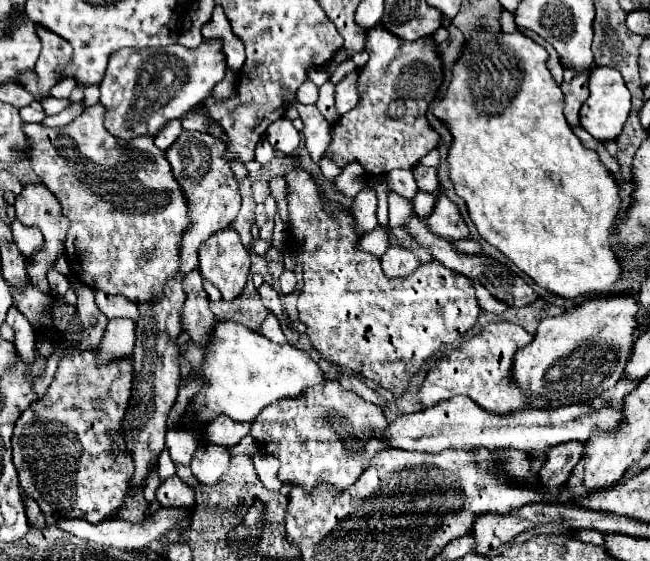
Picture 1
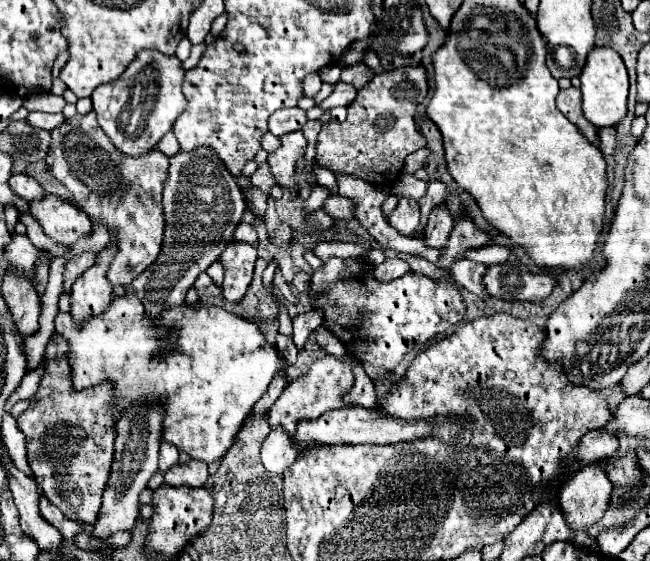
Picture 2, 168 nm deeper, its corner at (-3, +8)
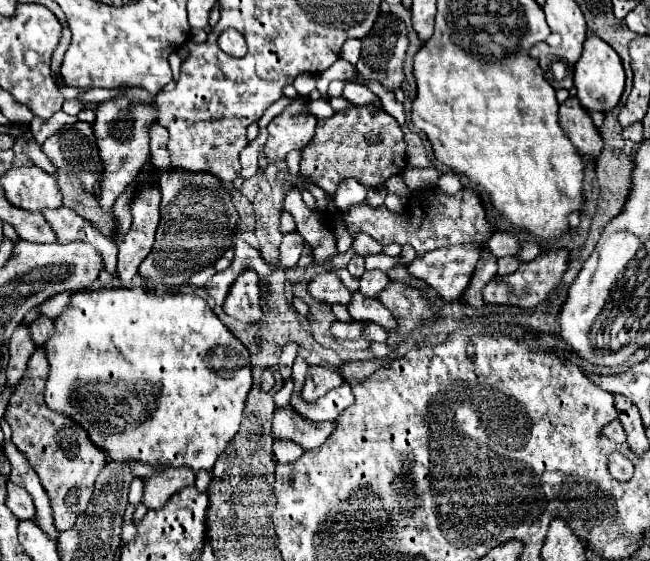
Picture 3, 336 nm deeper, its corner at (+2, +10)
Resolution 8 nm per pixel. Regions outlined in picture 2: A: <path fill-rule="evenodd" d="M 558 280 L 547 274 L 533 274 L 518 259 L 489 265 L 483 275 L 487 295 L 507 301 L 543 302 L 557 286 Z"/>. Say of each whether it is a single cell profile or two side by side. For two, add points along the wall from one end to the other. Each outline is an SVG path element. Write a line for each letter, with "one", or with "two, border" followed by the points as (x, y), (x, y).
A: one

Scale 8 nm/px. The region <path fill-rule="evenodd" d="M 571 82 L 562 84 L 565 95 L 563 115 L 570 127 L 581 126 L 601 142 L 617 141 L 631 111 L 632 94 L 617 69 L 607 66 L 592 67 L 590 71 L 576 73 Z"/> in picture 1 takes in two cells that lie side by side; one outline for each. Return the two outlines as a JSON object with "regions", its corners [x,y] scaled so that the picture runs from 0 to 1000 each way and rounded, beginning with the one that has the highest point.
{"regions":[[[[934,118],[911,119],[906,135],[906,173],[891,198],[892,225],[925,253],[949,251],[971,198],[972,168],[949,123]]],[[[908,127],[886,130],[878,146],[865,150],[865,160],[869,169],[866,205],[871,210],[871,217],[877,221],[877,226],[892,225],[891,198],[908,168],[905,157],[906,135]]]]}

